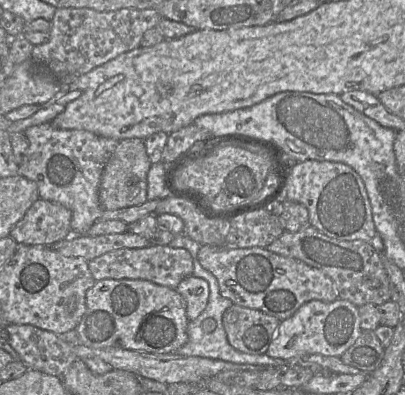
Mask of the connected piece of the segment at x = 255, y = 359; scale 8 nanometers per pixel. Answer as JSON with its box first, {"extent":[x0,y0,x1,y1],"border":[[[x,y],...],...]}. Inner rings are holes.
{"extent":[169,233,294,372],"border":[[[184,233],[175,235],[174,239],[170,242],[169,245],[174,248],[184,248],[189,251],[193,259],[193,276],[203,278],[209,284],[209,299],[207,302],[207,306],[196,319],[189,321],[187,326],[188,340],[177,350],[177,354],[184,356],[205,357],[237,364],[251,364],[261,367],[275,367],[277,369],[282,369],[282,372],[285,368],[294,364],[294,361],[286,361],[280,358],[273,358],[266,353],[253,355],[243,353],[234,349],[228,342],[227,335],[223,327],[223,314],[226,309],[232,306],[233,302],[230,299],[225,298],[221,295],[216,277],[205,268],[203,268],[202,265],[199,263],[198,250],[201,245],[190,237],[186,236]]]}

